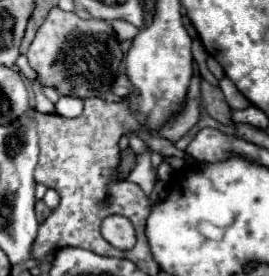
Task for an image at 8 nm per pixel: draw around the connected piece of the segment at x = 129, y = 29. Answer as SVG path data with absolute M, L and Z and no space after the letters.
M113 21L113 29L115 29L115 33L117 33L117 39L119 39L119 41L133 39L133 37L139 33L139 29L137 29L135 25L129 25L127 21Z

